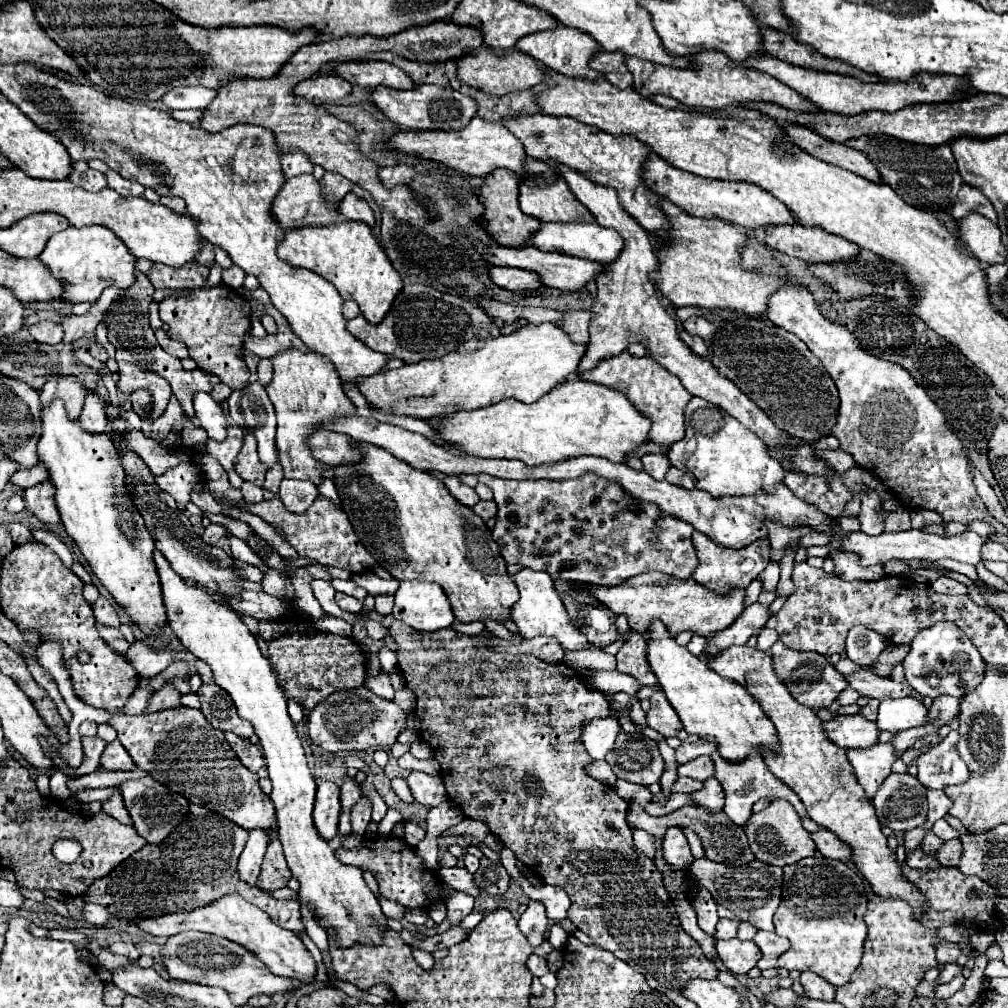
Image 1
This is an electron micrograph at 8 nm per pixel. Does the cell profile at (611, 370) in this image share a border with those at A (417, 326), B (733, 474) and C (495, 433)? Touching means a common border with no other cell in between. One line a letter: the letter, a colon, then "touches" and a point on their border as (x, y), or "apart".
A: apart
B: touches (684, 423)
C: touches (623, 395)

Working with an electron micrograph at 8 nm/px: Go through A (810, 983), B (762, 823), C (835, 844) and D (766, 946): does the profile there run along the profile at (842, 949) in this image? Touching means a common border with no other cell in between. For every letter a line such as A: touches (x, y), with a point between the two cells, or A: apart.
A: touches (820, 976)
B: touches (798, 861)
C: touches (834, 859)
D: touches (786, 949)

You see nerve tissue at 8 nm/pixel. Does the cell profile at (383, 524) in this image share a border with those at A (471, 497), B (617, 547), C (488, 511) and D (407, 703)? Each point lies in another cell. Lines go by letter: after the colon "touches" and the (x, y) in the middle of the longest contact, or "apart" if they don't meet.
A: touches (453, 496)
B: touches (498, 547)
C: touches (477, 514)
D: apart

